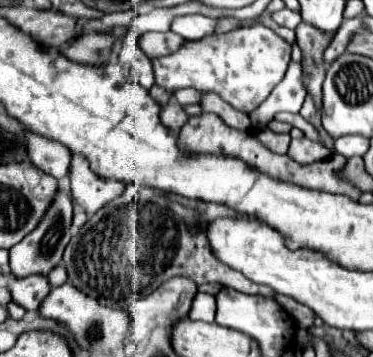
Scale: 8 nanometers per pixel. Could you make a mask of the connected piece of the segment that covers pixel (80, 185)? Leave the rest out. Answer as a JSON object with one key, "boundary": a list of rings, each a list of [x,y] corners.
{"boundary":[[[72,156],[70,182],[72,182],[74,202],[86,214],[96,214],[110,200],[118,198],[126,188],[120,182],[104,180],[104,178],[98,178],[96,174],[92,174],[86,158],[82,158],[82,156]]]}

